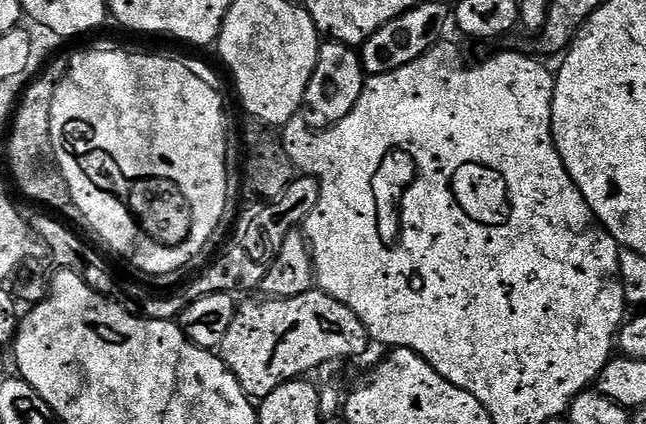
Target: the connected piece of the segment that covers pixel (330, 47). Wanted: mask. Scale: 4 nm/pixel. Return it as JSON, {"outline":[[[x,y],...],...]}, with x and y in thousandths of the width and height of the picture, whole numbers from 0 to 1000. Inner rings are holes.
{"outline":[[[522,94],[497,101],[492,146],[486,156],[486,175],[474,203],[471,224],[471,290],[485,307],[500,307],[529,288],[529,278],[545,274],[548,250],[554,250],[554,231],[560,231],[565,186],[563,149],[557,144],[556,120],[546,106]]]}

